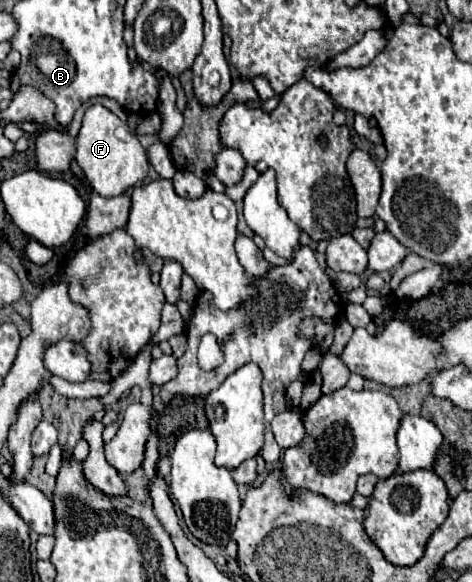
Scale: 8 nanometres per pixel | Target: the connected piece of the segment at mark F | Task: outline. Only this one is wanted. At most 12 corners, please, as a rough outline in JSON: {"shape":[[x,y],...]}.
{"shape":[[102,104],[86,108],[76,162],[100,196],[140,184],[136,134]]}

